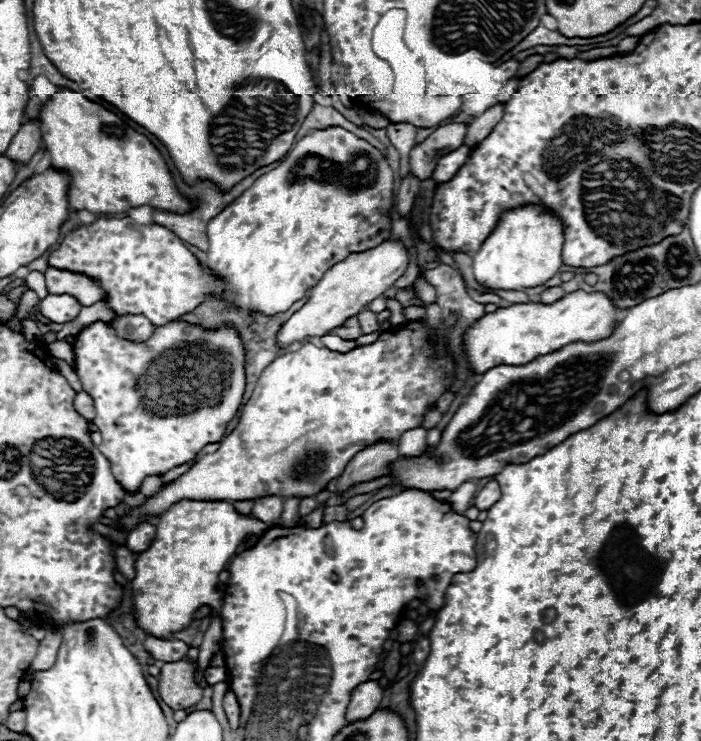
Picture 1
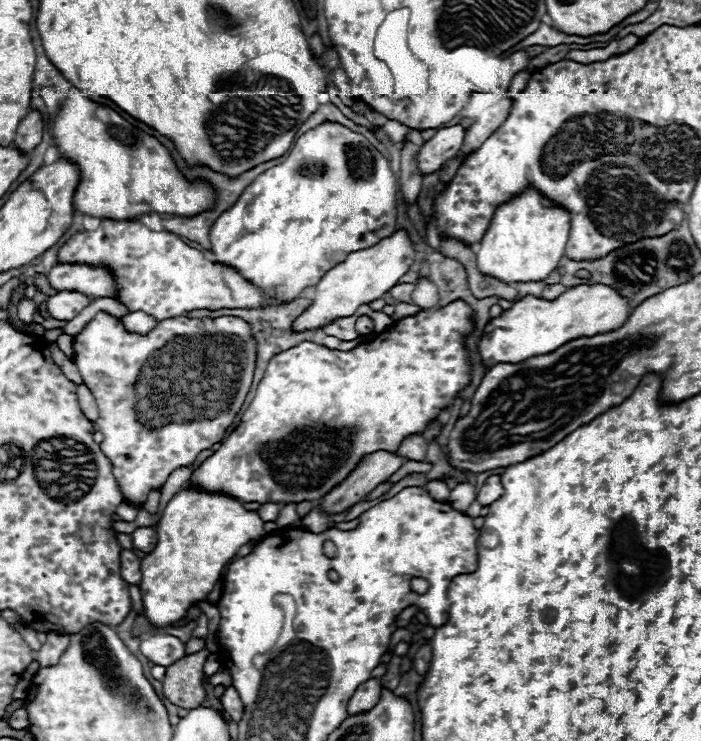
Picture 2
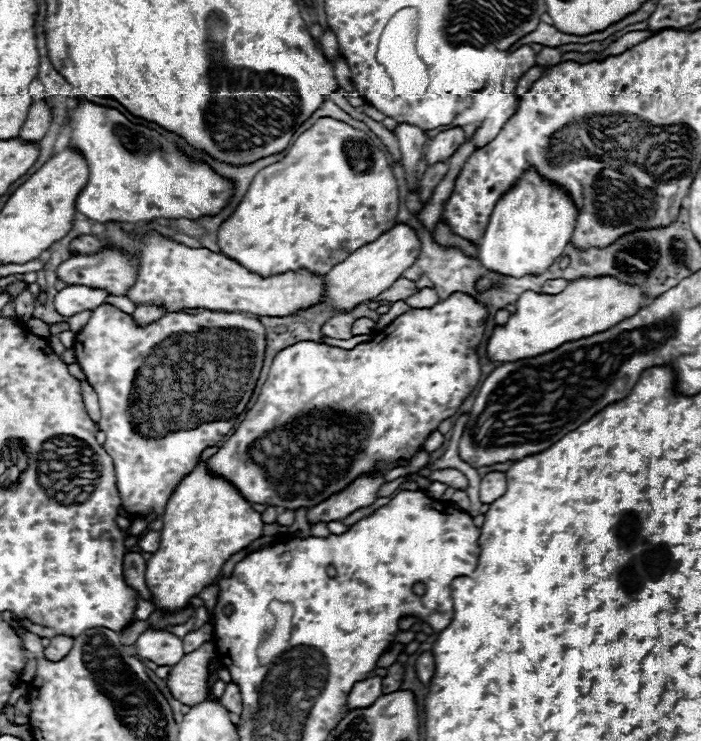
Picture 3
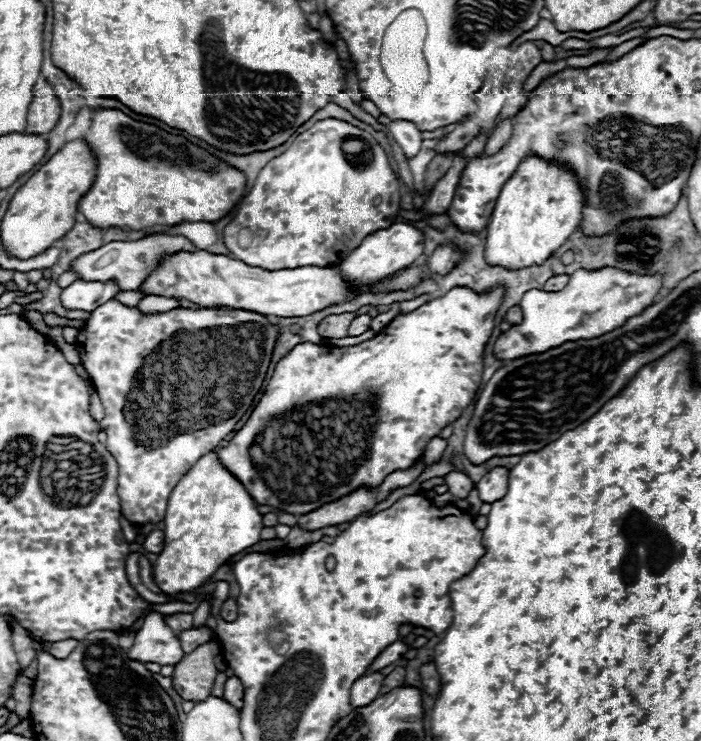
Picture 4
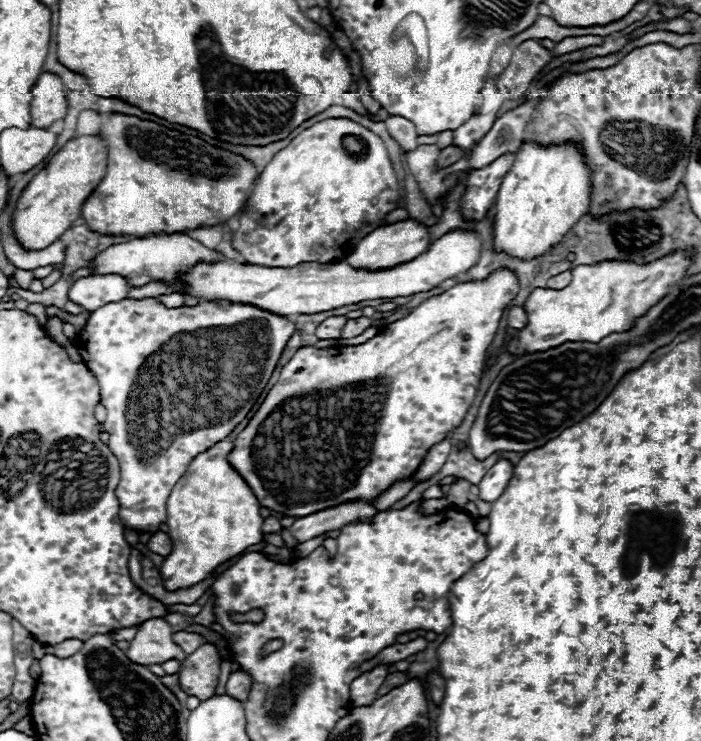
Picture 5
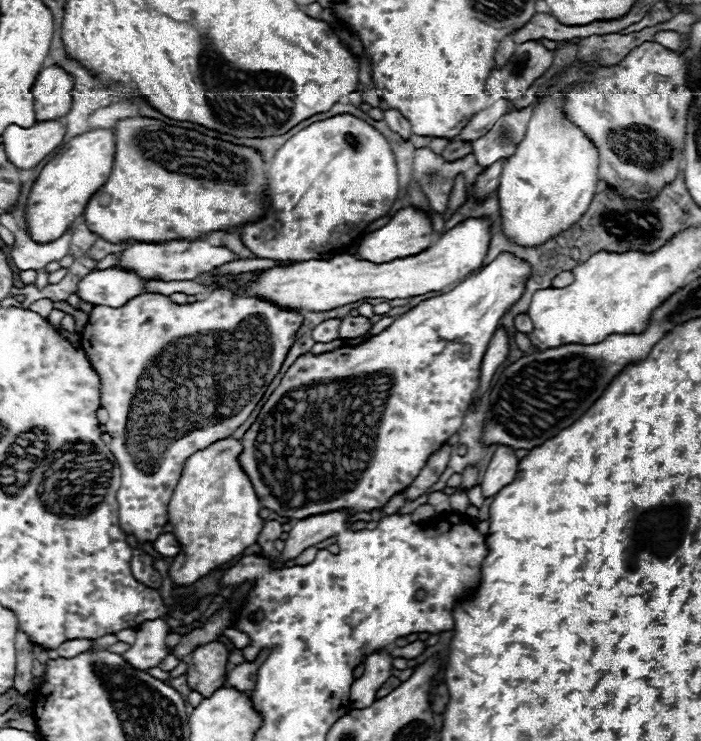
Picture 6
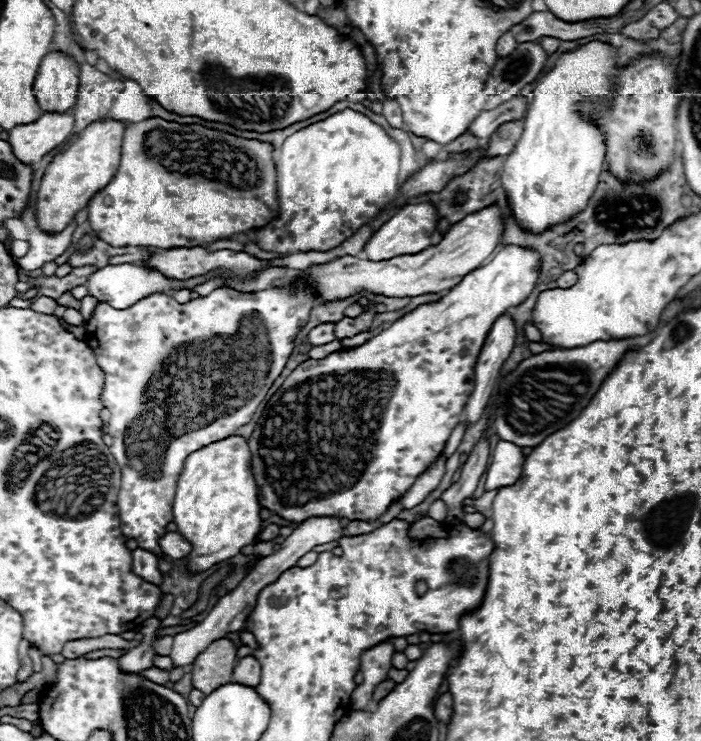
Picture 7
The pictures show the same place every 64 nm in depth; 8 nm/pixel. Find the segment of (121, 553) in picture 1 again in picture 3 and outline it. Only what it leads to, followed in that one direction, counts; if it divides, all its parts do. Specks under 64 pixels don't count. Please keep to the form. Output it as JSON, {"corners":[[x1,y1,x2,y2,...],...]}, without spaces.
{"corners":[[126,552,124,554,124,564,122,564,122,570,124,570,124,580,142,594,142,598,150,598,150,592,146,588,146,580,144,580,144,572,146,572,146,560,136,554,136,552]]}

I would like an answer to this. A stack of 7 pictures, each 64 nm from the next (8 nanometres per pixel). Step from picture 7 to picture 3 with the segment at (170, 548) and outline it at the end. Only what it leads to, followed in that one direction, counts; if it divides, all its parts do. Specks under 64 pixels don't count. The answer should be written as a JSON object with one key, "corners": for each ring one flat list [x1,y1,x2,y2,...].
{"corners":[[152,530,140,534,138,546,140,546,144,552,156,552,158,546,160,546,160,534,158,534,158,532,152,532]]}

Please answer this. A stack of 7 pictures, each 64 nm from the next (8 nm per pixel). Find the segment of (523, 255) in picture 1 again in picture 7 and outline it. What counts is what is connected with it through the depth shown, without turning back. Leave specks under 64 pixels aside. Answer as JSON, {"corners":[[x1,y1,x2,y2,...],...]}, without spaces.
{"corners":[[590,42,586,46,580,46,572,52,566,52,558,58,556,66,542,76,540,84,534,90,534,100,526,112,524,132,520,136,520,142,516,144,514,152,506,156,504,168,502,168,502,188,508,200,508,208,514,216,514,220,520,224,522,230,530,234,542,234,550,226,564,224,572,220,576,214,580,214,588,200,592,198,598,178,604,166,604,136,598,128,584,122,576,110,576,102,582,96,590,98,610,98,610,86,612,76,616,74,616,50,604,42]]}

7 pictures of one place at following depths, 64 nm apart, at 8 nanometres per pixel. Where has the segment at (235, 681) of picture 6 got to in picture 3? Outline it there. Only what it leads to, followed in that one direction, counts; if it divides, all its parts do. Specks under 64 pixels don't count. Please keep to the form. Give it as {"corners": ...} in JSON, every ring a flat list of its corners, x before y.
{"corners":[[234,682,226,684,226,690,220,696,220,704,234,716,242,714,242,696,240,696,240,688]]}

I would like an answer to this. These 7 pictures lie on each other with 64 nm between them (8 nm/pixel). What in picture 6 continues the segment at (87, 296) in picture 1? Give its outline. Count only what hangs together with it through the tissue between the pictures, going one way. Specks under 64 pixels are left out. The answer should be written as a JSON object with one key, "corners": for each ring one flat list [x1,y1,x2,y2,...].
{"corners":[[170,240,170,242,134,242,130,248,116,254,118,264,116,268,132,270,142,280,194,280,200,272,208,272,216,266,222,266,230,260,236,260,236,256,220,246,208,246,202,240]]}

